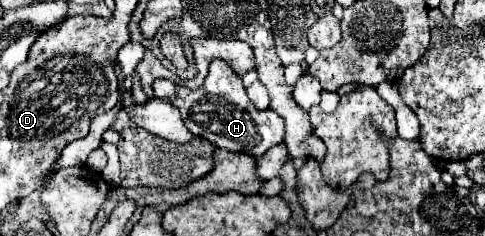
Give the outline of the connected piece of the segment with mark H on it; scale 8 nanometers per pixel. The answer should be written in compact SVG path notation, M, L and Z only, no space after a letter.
M221 58L211 62L205 84L199 86L197 90L183 88L171 80L155 80L153 92L155 92L155 98L163 98L179 108L185 126L195 136L207 140L209 144L215 144L217 148L259 158L271 146L283 142L283 134L285 134L283 120L271 108L257 110L255 106L251 106L251 100L245 94L241 78Z

